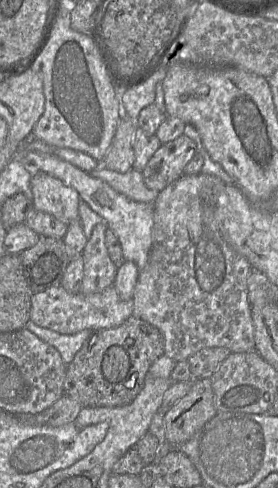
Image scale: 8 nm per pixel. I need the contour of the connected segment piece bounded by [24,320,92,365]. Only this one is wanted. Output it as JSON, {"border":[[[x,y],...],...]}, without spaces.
{"border":[[[31,320],[25,324],[24,328],[57,349],[65,365],[68,365],[73,360],[75,354],[82,347],[83,342],[92,333],[91,330],[84,329],[72,335],[60,334],[53,330],[40,327]]]}

